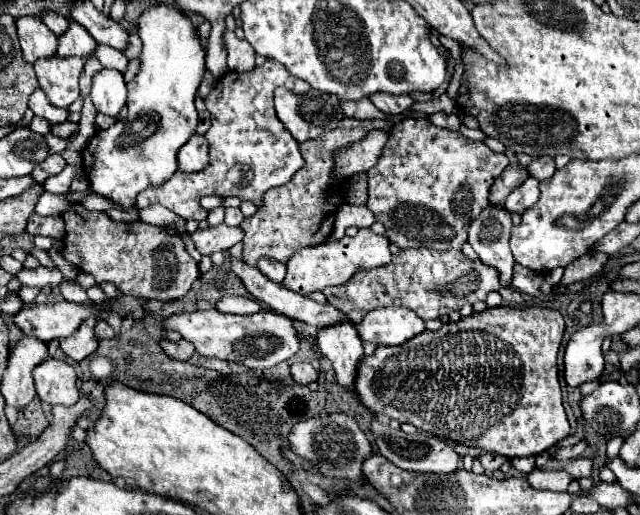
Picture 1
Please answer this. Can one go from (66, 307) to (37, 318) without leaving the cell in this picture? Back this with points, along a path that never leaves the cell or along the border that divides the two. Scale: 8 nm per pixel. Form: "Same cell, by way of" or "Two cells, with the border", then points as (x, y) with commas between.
Same cell, by way of (52, 317)

